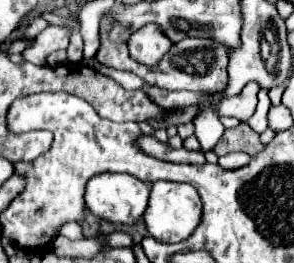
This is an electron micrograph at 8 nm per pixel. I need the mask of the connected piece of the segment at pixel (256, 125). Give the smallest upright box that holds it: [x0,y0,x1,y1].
[249,89,271,133]

